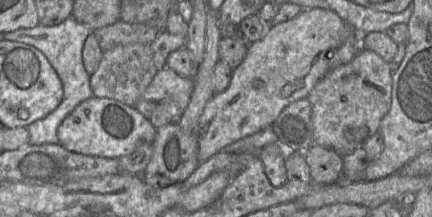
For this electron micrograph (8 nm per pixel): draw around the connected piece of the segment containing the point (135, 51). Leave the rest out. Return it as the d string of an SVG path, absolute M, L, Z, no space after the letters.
M119 45L103 52L98 68L90 76L90 87L95 97L115 99L134 106L157 72L150 45Z

